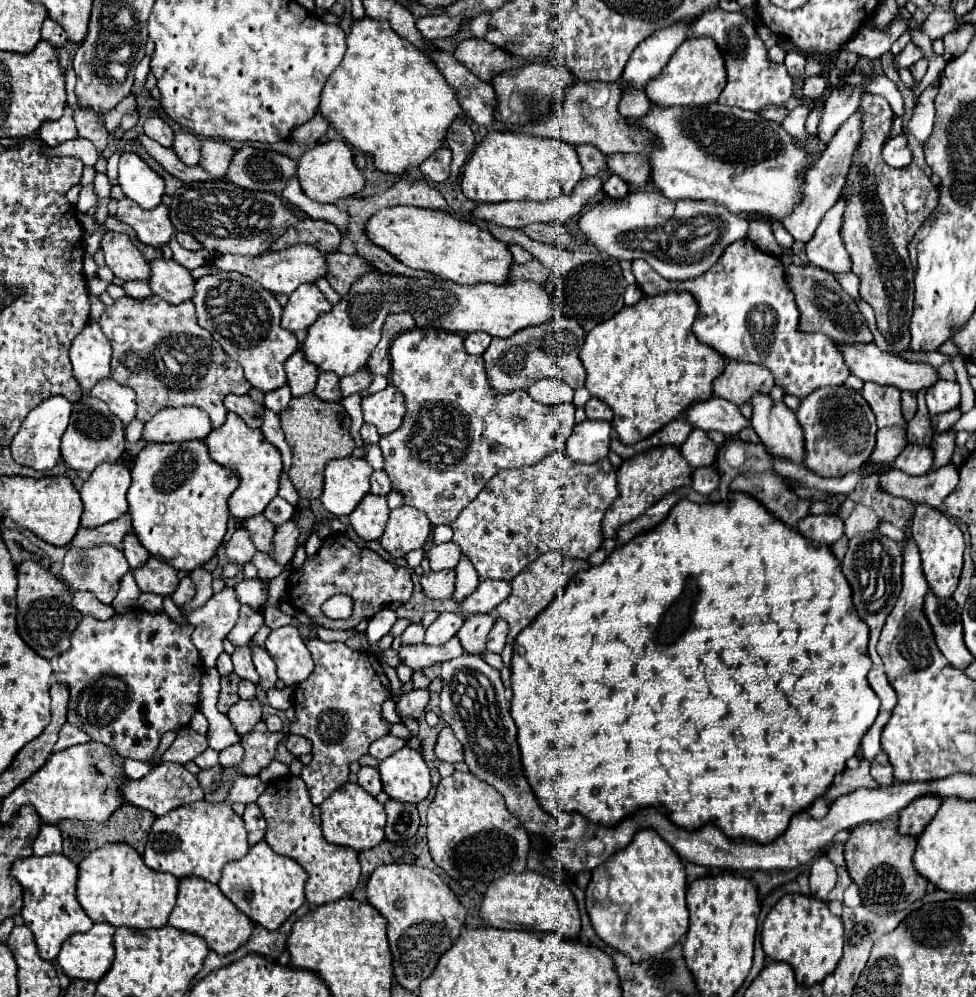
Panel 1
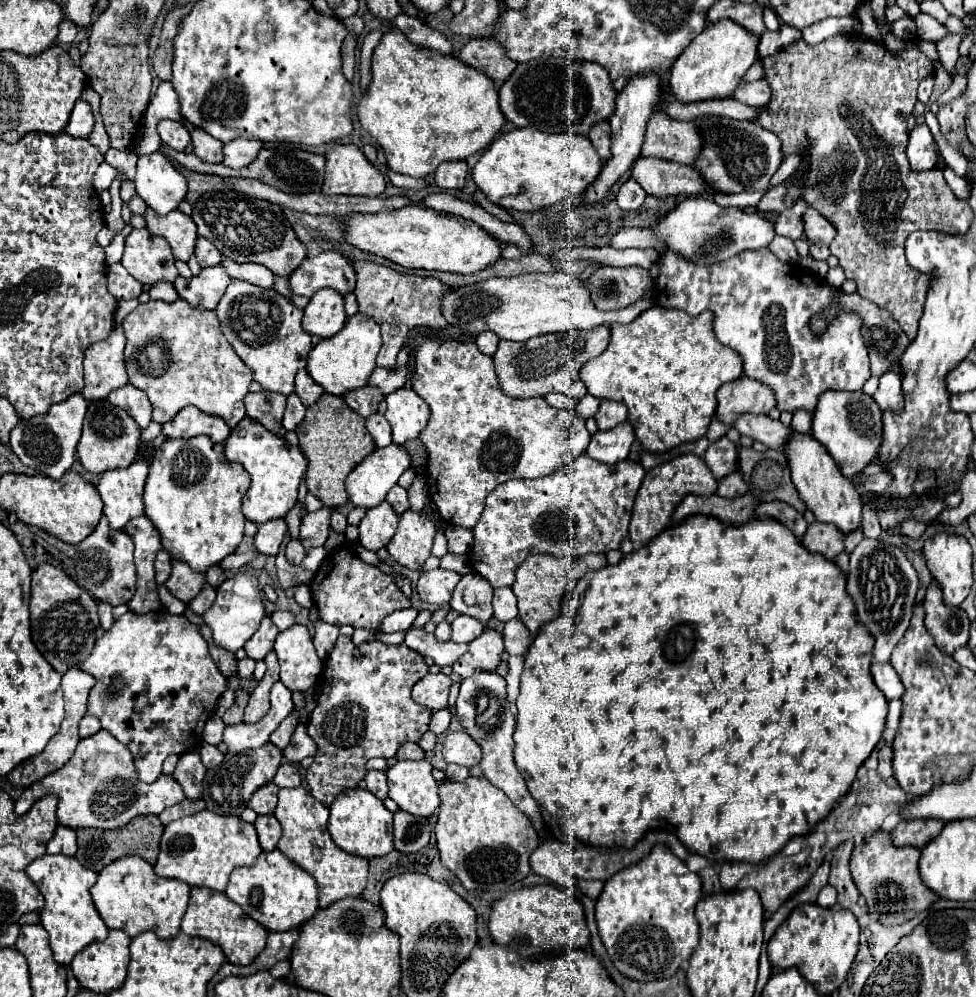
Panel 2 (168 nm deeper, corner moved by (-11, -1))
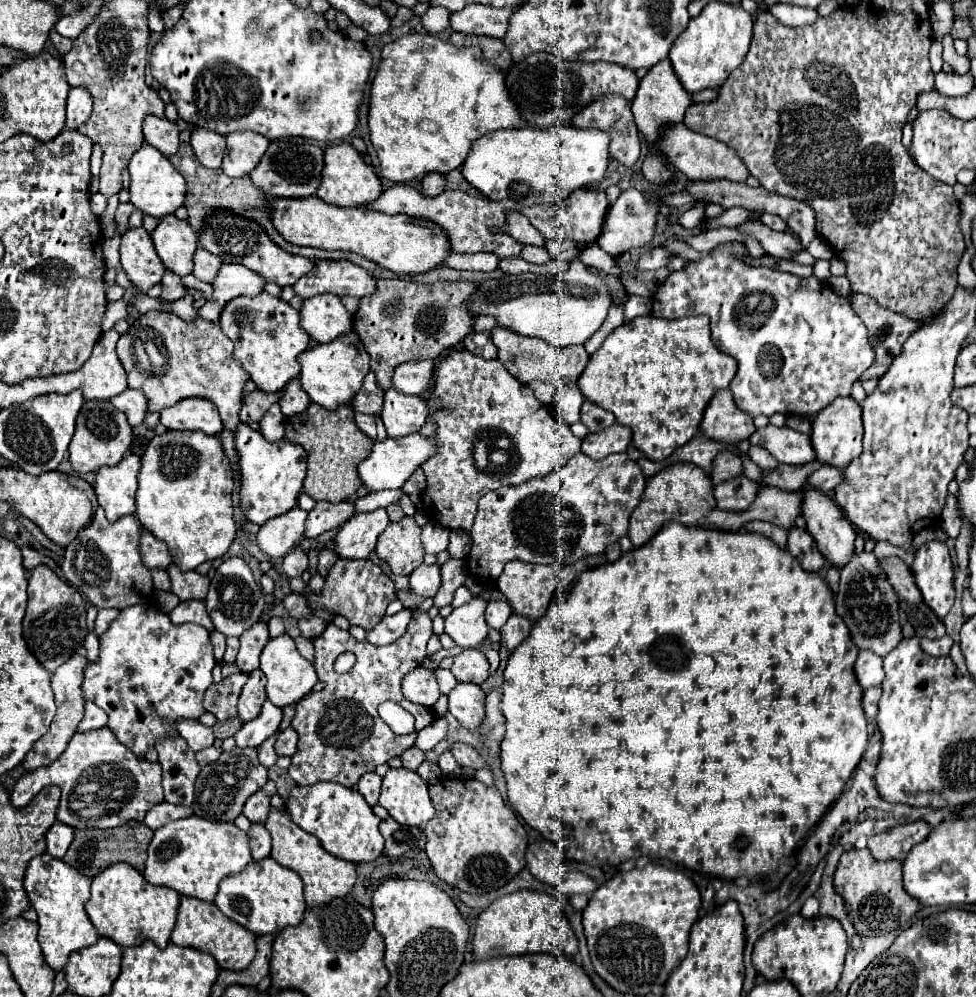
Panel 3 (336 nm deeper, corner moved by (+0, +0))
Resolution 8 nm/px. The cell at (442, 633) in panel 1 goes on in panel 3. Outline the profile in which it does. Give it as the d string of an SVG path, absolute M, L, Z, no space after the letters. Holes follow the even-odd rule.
M474 597L446 617L446 633L456 641L456 645L478 647L486 639L490 627L484 621L484 609L486 601Z

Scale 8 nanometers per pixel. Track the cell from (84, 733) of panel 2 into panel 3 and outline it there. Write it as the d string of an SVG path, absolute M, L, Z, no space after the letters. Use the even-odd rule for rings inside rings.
M86 701L86 713L82 723L78 725L78 731L90 731L90 729L100 729L108 723L108 715L104 713L104 709L100 709L98 705L94 705L92 701Z

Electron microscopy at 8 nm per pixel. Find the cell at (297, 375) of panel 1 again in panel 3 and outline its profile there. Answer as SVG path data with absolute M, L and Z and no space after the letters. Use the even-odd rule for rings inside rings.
M292 379L286 385L284 397L280 399L280 407L282 407L282 415L284 417L294 417L304 413L304 409L310 405L310 397L304 393L304 389L300 387L300 379Z

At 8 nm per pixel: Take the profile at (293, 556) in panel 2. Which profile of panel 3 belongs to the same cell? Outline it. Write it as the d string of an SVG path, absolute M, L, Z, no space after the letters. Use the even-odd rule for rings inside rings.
M294 549L286 555L282 563L282 571L288 577L302 577L302 573L308 569L308 555L302 549Z

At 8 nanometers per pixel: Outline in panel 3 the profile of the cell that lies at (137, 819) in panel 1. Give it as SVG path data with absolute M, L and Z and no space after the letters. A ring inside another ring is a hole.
M128 821L114 829L76 829L76 837L64 855L64 863L72 865L86 877L96 877L100 871L114 863L128 863L142 873L146 863L146 849L152 841L152 835L154 831L148 829L142 821Z

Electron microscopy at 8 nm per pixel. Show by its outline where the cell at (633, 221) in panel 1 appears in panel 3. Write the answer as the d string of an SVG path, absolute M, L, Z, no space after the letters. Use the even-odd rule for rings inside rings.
M746 221L744 225L740 225L740 229L746 233L752 233L762 243L766 253L776 259L790 259L794 253L804 251L804 245L800 243L798 237L794 237L788 231L776 233L766 225L760 225L760 221Z

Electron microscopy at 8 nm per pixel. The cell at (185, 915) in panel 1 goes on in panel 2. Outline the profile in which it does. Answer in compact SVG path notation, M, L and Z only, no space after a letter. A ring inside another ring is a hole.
M205 886L191 888L191 898L181 922L181 930L187 936L199 936L199 938L211 940L225 952L229 962L243 964L243 966L249 964L265 948L265 940L269 934L263 926L259 926L259 922L255 922L253 918L247 918L243 908L231 902L231 898L227 898L225 892L207 890Z

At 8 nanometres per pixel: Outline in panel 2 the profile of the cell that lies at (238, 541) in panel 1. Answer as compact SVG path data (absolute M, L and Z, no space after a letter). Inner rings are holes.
M283 518L259 524L259 530L257 530L255 542L253 542L255 550L265 556L277 556L279 546L285 536L285 530L287 530L287 522Z

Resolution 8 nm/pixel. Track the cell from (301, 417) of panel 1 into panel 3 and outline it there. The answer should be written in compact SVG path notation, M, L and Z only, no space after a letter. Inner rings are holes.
M310 403L304 413L286 419L286 439L302 445L308 453L308 475L304 481L304 493L308 493L312 499L342 503L362 487L358 465L364 457L368 457L374 441L356 427L354 409L350 405L328 411L316 403Z

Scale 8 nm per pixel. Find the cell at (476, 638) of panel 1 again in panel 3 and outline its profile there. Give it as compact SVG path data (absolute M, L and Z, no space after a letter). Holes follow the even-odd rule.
M464 649L458 657L454 657L450 671L460 683L482 685L488 679L488 659L478 649Z

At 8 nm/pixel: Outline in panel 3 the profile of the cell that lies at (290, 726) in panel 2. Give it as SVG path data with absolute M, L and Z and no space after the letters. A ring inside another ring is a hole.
M276 735L270 737L270 739L258 749L258 759L260 759L260 763L262 763L266 769L270 769L272 765L276 765L276 759L278 759L278 755L274 753L274 741L276 741Z

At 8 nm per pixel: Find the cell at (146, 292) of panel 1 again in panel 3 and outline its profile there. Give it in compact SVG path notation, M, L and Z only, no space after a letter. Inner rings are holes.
M184 297L184 299L174 301L174 303L166 303L166 305L168 305L168 309L170 309L174 315L178 315L178 317L184 319L184 321L194 321L194 319L200 317L200 315L198 315L198 309L192 305L192 299L190 299L190 297Z

